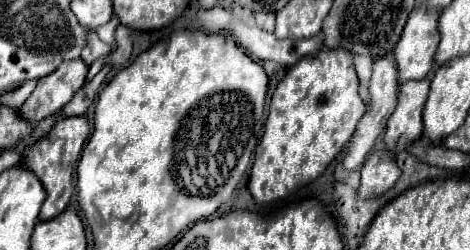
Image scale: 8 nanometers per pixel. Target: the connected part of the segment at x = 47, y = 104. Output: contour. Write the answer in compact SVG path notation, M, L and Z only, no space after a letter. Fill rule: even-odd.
M81 58L61 62L61 66L55 72L39 80L37 88L33 90L33 94L27 98L19 112L27 116L27 120L33 124L53 116L85 84L87 70L89 66Z

